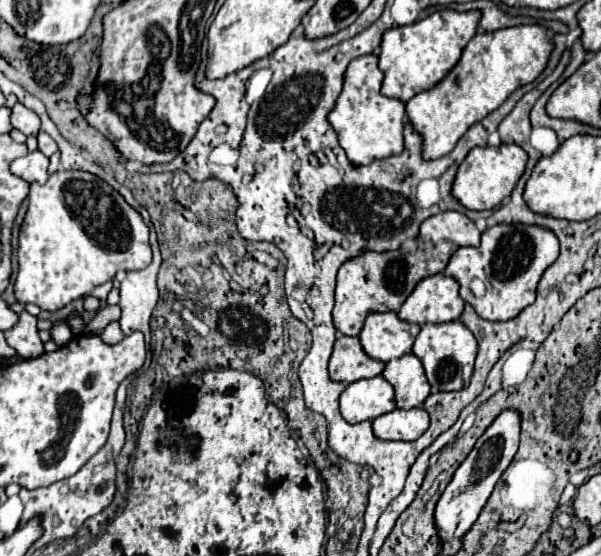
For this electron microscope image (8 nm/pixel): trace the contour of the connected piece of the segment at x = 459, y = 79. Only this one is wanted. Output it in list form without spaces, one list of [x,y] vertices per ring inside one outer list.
[[[539,24],[475,34],[465,46],[461,60],[445,78],[433,88],[415,94],[405,104],[407,118],[423,140],[423,160],[437,160],[449,154],[471,124],[499,108],[519,86],[533,82],[545,70],[551,50],[551,38],[547,38],[545,28]]]

